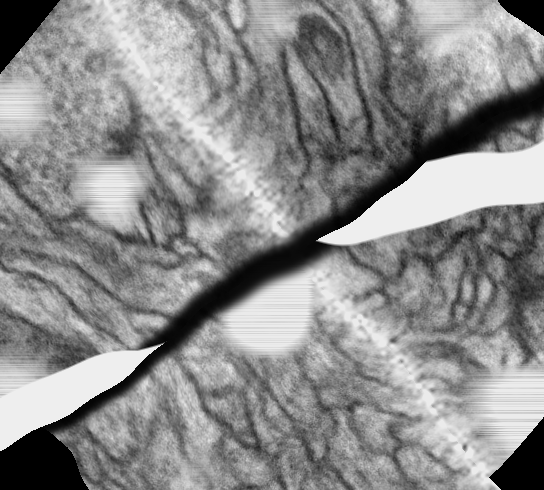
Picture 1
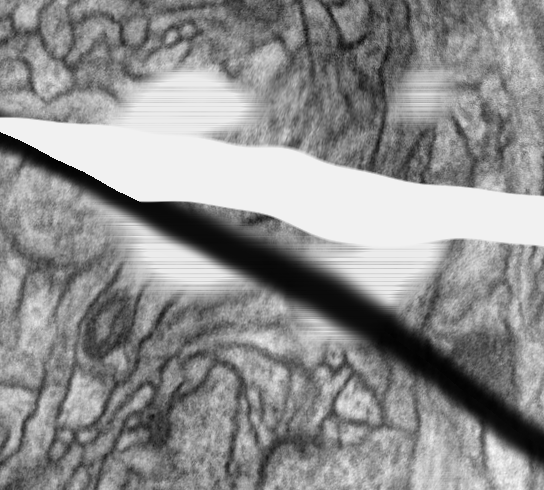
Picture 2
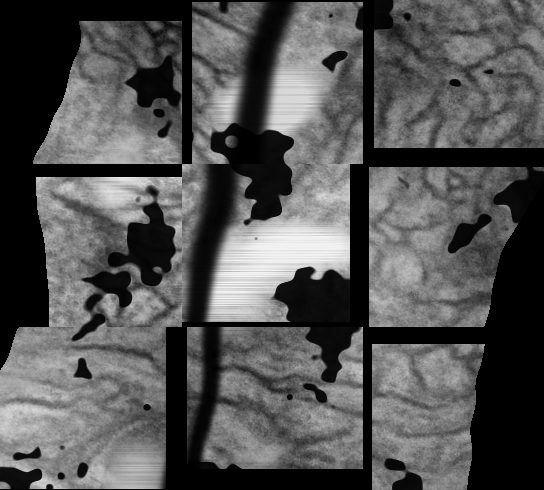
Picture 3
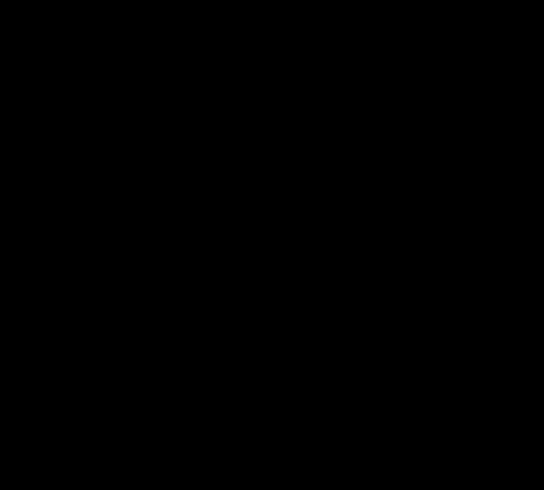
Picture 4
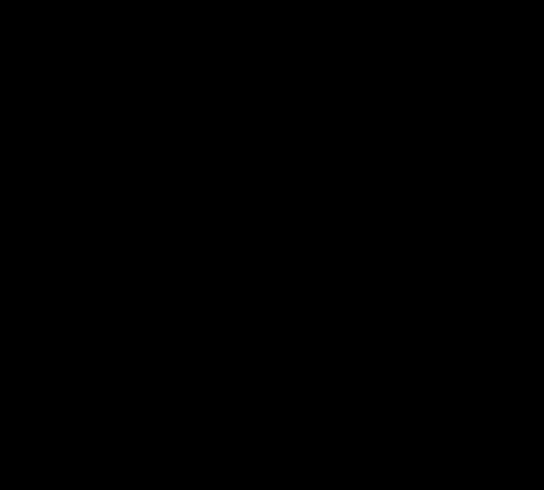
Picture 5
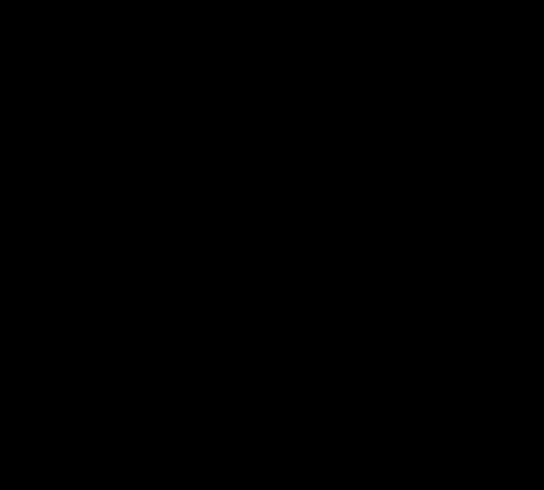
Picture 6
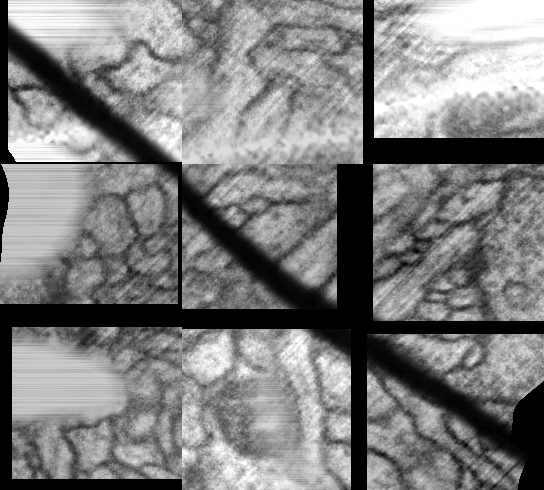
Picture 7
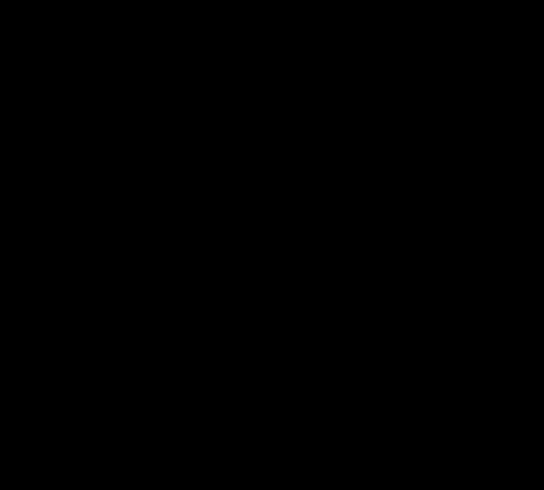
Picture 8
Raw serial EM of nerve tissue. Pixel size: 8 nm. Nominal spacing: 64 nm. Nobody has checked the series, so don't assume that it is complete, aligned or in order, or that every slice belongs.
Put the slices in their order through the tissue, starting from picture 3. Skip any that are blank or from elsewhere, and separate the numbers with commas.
3, 2, 1, 7

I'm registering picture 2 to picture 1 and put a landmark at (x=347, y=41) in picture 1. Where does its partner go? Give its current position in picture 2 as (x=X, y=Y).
(x=84, y=317)

